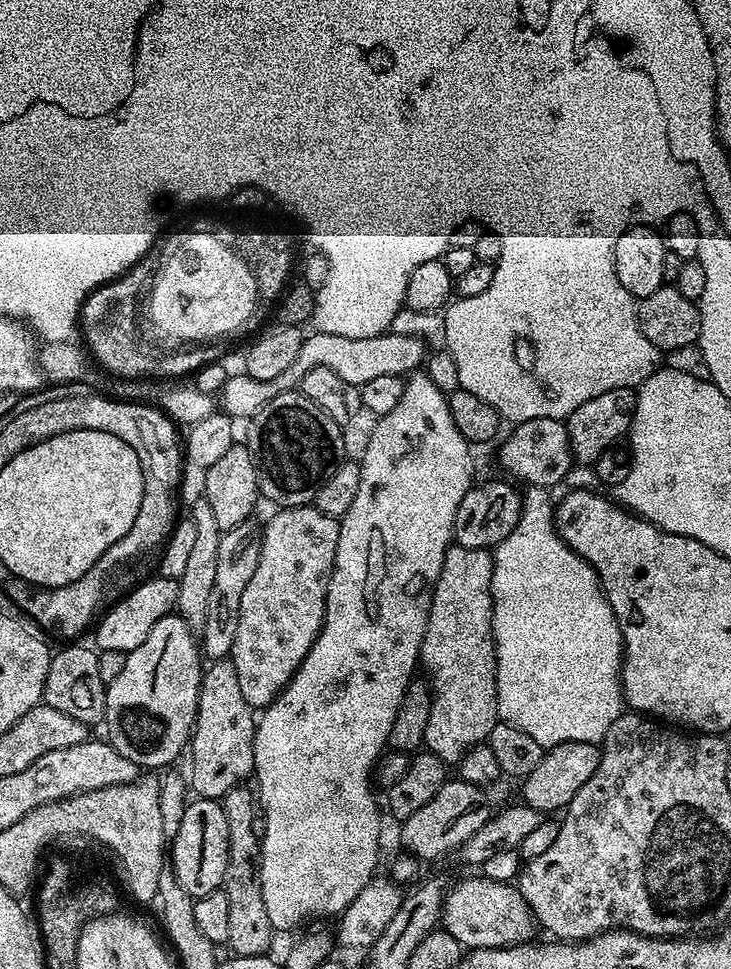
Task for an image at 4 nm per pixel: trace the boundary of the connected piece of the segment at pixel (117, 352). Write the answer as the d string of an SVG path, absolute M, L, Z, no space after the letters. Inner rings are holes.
M144 256L124 275L100 285L84 299L80 307L80 326L92 360L109 377L117 376L120 382L139 382L143 376L161 376L161 381L172 382L186 378L182 376L191 377L207 364L217 363L221 357L216 346L192 346L189 352L176 350L176 360L144 356L144 352L140 352L140 344L136 344L136 336L132 336L132 312L136 312L136 292L140 292L140 284L148 280L148 272L152 272L152 260Z

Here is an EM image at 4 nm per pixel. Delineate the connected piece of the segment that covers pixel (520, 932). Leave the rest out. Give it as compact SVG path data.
M483 874L468 876L456 884L456 889L451 889L442 913L442 928L452 934L465 949L474 948L509 948L515 944L526 944L538 932L538 925L532 916L530 906L522 898L519 887L515 883L503 880L491 880Z

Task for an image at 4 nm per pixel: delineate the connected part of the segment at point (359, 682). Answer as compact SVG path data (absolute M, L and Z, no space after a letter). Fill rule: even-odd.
M417 370L405 379L404 394L398 406L394 406L394 410L390 410L390 414L379 417L375 421L376 425L372 428L372 433L368 436L368 445L364 448L364 460L359 461L362 470L362 482L358 482L358 494L354 497L354 503L350 506L350 510L346 510L344 516L339 517L340 521L340 537L338 538L338 550L336 551L336 568L332 572L332 580L328 583L328 593L326 594L326 610L324 611L324 624L320 627L318 638L314 642L314 646L310 646L310 650L306 654L306 658L302 662L302 666L298 666L298 670L292 675L292 680L286 687L280 691L278 698L274 703L269 704L267 708L259 713L258 723L256 725L256 737L254 738L254 773L255 787L258 789L258 804L262 809L262 839L260 841L260 881L262 882L262 902L266 902L266 914L270 918L273 929L292 928L295 924L300 924L303 920L312 920L315 916L332 916L339 917L340 913L346 910L346 906L350 906L350 902L354 902L354 898L358 898L358 894L362 894L362 890L377 875L376 863L380 860L380 808L382 812L382 804L376 801L376 796L372 793L374 789L373 776L377 768L377 764L384 756L386 749L389 747L388 739L390 738L390 730L394 726L394 718L398 718L398 706L402 706L402 698L406 694L408 685L412 683L418 672L418 661L420 658L420 647L424 641L426 634L426 626L428 625L428 615L430 614L430 602L434 594L434 586L438 582L438 574L442 574L442 566L444 565L444 556L448 552L450 545L454 540L452 527L454 526L454 518L458 514L458 506L462 502L462 498L466 498L466 494L472 488L474 477L472 477L472 452L468 440L462 438L462 434L458 430L458 426L454 426L454 418L450 418L450 406L448 405L447 395L438 390L438 386L434 386L434 382L428 377L427 371Z

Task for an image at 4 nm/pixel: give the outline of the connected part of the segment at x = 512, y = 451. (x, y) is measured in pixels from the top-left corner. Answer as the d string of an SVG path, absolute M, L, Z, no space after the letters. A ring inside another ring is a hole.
M534 418L530 422L522 422L511 429L508 437L503 437L504 445L500 448L500 464L509 472L509 477L517 481L525 480L525 485L533 488L551 489L565 479L573 471L574 457L568 426L564 420L554 418ZM520 479L520 480L519 480Z

